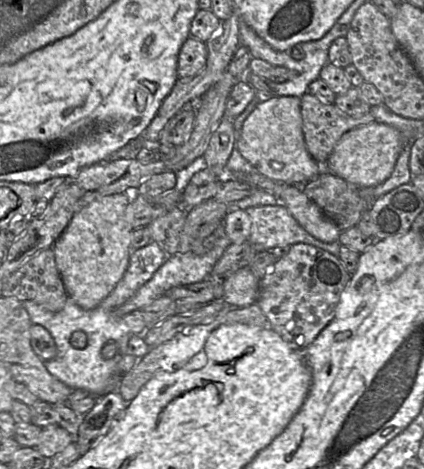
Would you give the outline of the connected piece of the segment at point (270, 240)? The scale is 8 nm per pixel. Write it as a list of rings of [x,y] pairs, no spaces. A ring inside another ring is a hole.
[[[281,203],[245,209],[251,220],[248,241],[259,252],[277,246],[305,243],[321,248],[338,257],[341,244],[323,242],[309,234]]]

